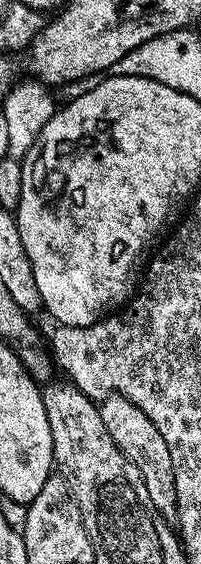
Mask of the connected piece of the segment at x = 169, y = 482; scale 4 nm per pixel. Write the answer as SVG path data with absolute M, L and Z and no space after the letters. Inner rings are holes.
M118 395L105 397L98 406L98 410L105 427L109 431L109 435L113 439L113 443L117 443L117 447L131 460L133 467L137 467L137 471L141 471L141 479L145 479L145 491L149 491L149 500L153 502L153 507L163 518L174 518L176 516L177 487L175 486L173 458L169 455L169 443L165 443L161 431L157 431L157 427L147 418L145 411L141 411L141 407L134 405L128 397Z

